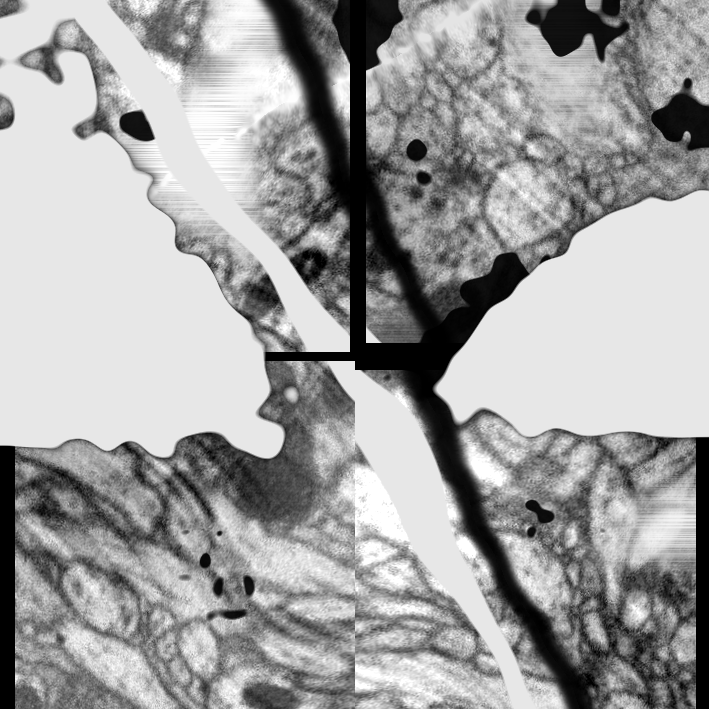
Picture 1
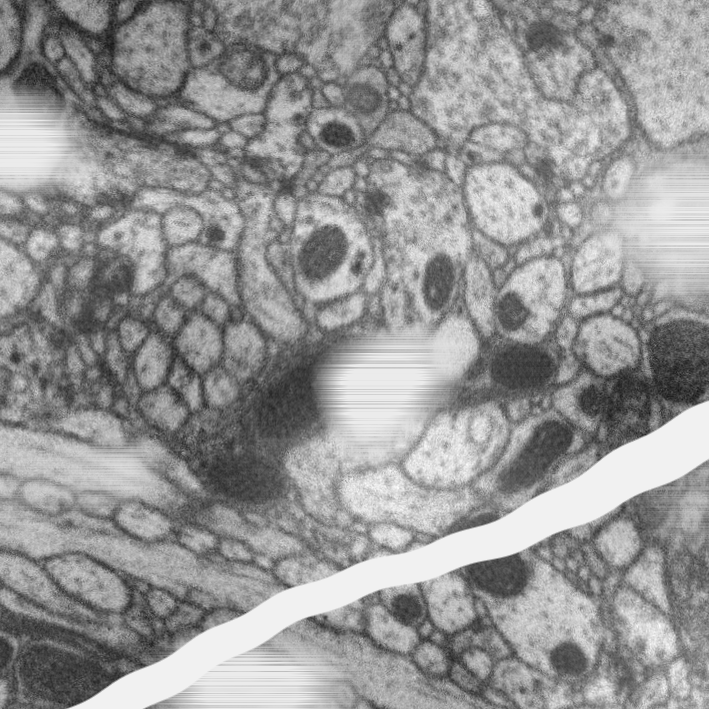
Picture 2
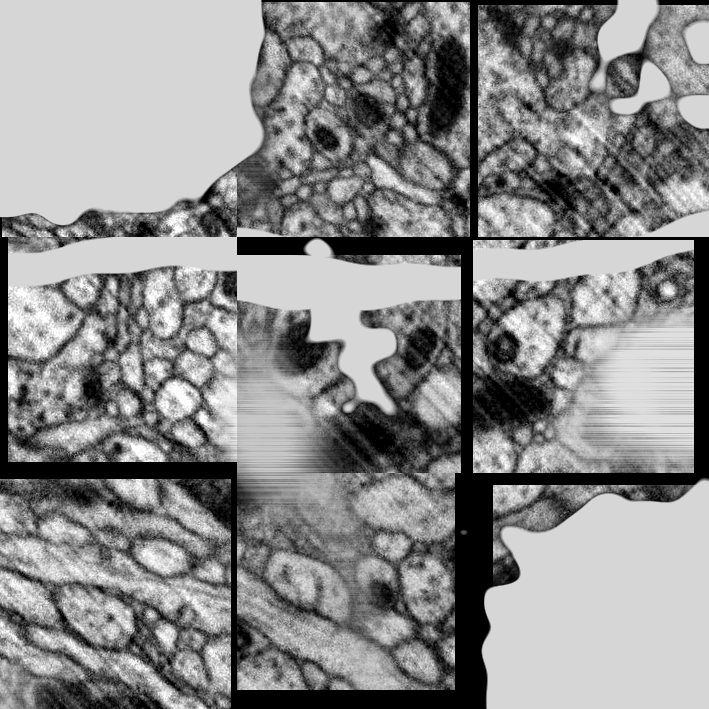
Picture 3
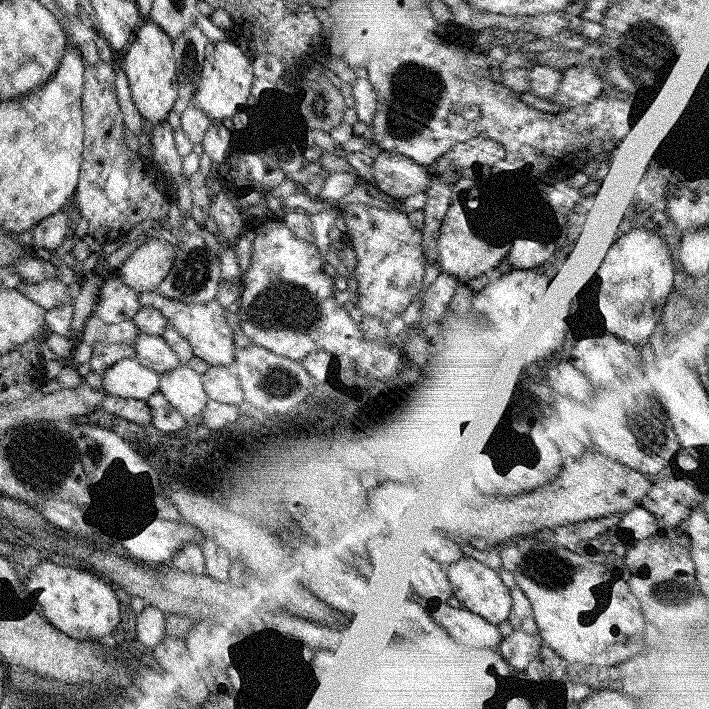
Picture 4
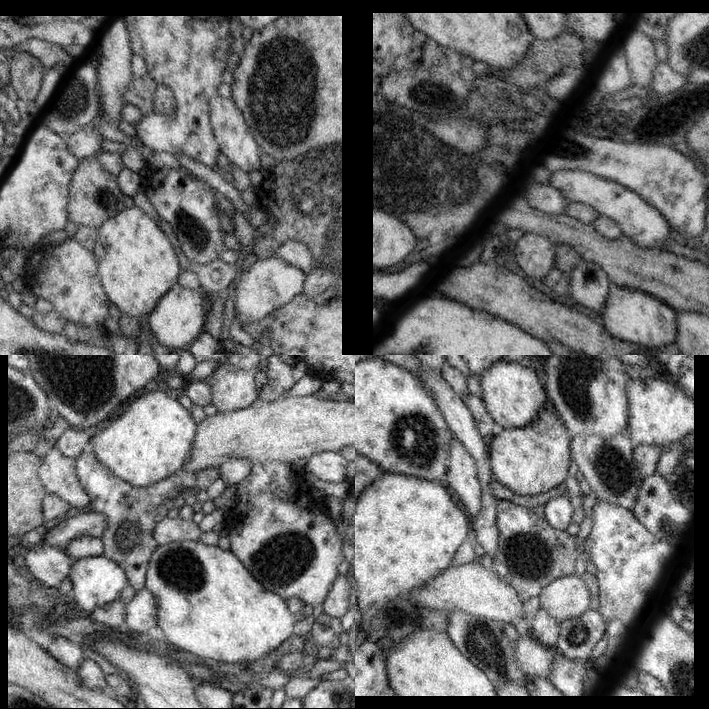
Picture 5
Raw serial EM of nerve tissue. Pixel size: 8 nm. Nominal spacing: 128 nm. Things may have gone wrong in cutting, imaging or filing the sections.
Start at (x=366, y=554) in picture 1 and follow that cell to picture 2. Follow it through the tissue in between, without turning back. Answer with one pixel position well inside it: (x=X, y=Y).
(x=388, y=536)

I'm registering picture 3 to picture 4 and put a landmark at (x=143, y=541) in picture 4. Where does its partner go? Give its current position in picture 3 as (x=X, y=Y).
(x=172, y=568)

